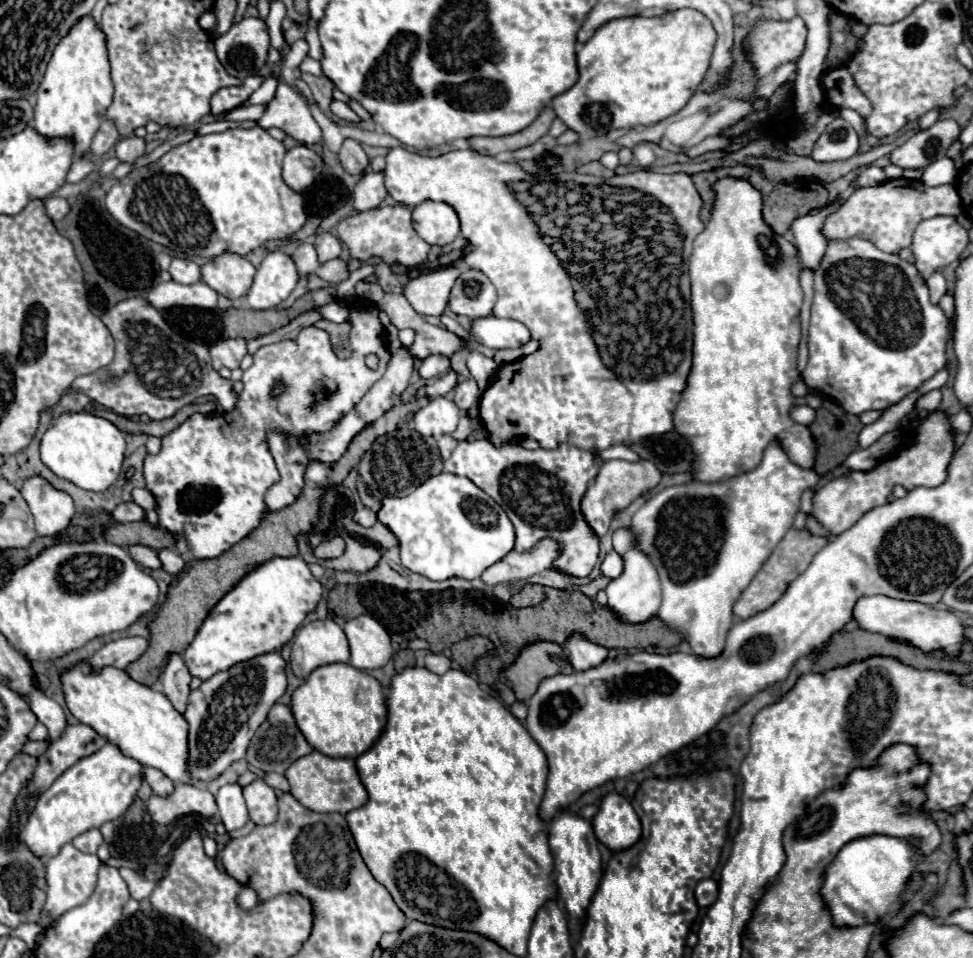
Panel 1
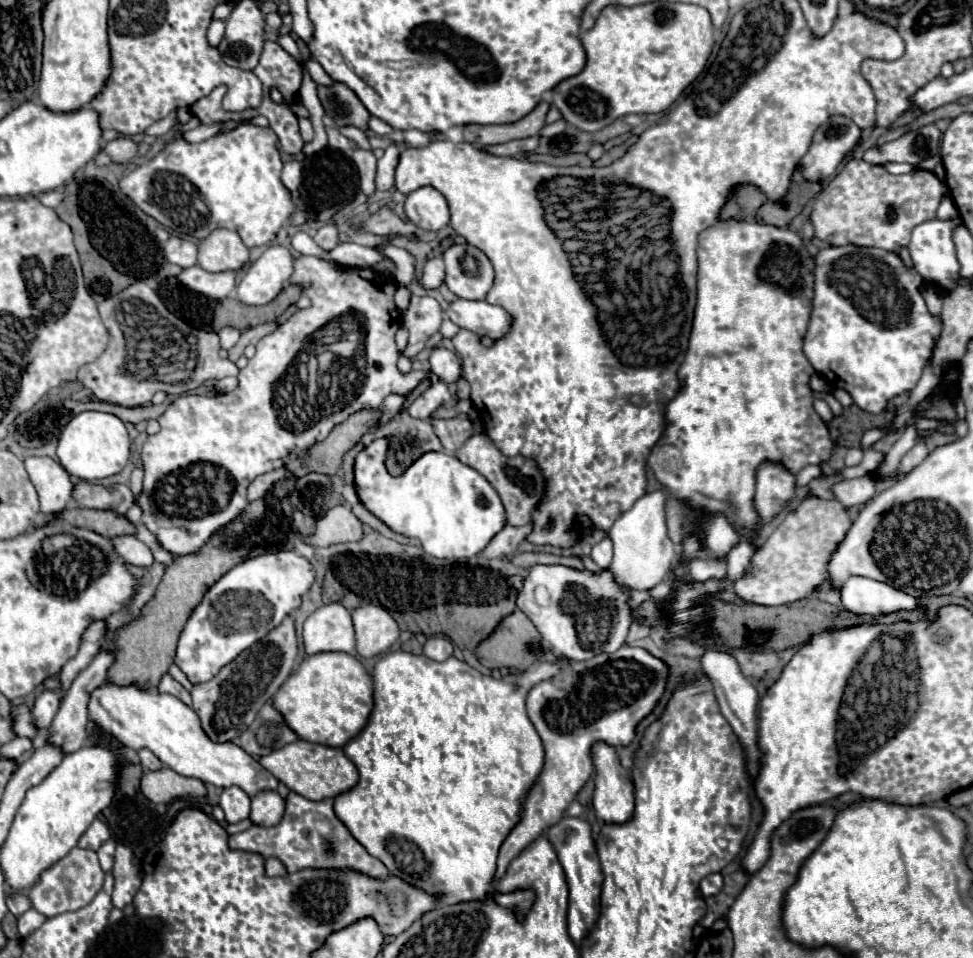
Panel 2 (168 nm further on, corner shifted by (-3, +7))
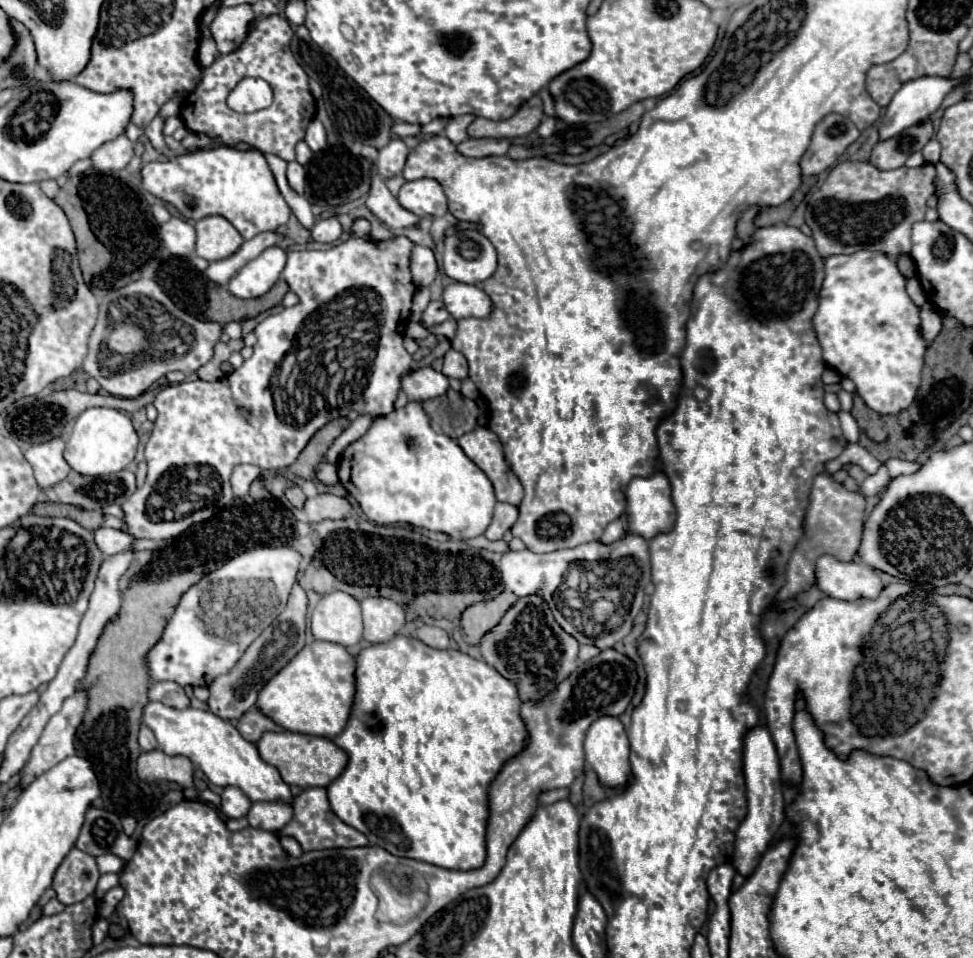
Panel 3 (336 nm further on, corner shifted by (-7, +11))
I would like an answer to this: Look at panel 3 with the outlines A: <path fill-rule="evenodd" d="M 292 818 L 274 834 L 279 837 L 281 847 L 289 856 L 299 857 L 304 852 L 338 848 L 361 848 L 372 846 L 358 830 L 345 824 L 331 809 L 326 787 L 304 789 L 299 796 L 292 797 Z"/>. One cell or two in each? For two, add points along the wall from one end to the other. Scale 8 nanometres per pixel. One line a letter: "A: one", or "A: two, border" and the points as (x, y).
A: two, border (279, 837), (281, 835), (292, 837), (300, 845), (303, 852)

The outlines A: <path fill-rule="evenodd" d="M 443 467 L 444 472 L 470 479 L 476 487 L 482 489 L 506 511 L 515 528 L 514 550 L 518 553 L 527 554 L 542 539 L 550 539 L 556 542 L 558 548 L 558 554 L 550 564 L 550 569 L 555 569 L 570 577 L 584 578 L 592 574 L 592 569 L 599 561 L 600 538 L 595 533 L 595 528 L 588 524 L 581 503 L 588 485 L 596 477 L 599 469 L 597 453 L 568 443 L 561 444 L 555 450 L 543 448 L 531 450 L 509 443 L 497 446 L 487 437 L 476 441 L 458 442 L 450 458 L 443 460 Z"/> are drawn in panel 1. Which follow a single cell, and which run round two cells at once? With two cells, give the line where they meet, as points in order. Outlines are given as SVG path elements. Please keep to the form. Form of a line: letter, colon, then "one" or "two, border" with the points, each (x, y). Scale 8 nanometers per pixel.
A: one

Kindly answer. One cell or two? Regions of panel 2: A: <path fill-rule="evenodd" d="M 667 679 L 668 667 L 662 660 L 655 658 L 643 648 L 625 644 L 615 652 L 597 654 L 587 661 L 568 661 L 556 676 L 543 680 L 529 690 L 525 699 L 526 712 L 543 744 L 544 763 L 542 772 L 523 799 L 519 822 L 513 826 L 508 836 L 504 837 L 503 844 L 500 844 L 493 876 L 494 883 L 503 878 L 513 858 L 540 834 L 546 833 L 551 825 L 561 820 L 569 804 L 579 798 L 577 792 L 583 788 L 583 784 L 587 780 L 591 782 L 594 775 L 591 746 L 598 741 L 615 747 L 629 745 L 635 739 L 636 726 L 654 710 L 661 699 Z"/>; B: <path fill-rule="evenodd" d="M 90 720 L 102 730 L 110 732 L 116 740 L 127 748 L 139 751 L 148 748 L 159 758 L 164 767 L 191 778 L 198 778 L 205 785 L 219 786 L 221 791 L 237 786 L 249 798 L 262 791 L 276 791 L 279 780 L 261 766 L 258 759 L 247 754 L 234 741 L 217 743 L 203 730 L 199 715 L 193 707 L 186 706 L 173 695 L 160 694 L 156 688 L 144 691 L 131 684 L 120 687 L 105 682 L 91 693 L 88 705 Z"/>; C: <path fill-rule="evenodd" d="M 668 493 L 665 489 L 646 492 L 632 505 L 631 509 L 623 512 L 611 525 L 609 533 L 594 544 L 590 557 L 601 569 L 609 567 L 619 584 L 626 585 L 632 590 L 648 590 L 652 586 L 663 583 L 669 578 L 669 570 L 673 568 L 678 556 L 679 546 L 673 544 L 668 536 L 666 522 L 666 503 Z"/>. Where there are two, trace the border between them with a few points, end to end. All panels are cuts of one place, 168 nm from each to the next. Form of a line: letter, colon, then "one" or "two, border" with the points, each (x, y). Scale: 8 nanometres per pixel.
A: one
B: one
C: two, border (607, 534), (613, 546), (613, 555), (609, 566)

